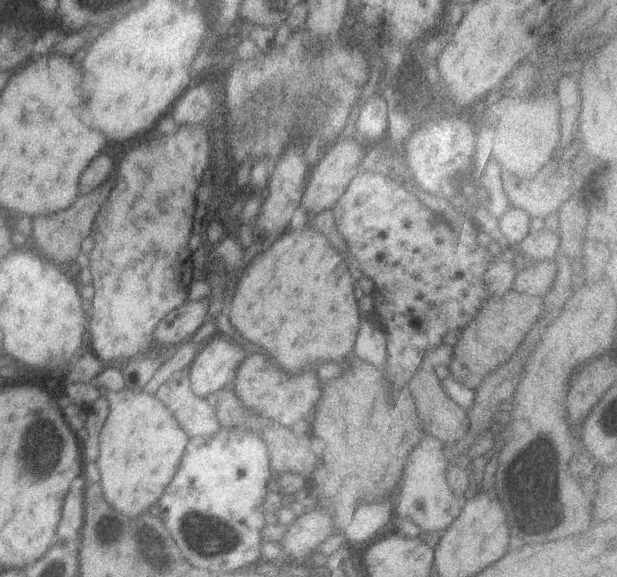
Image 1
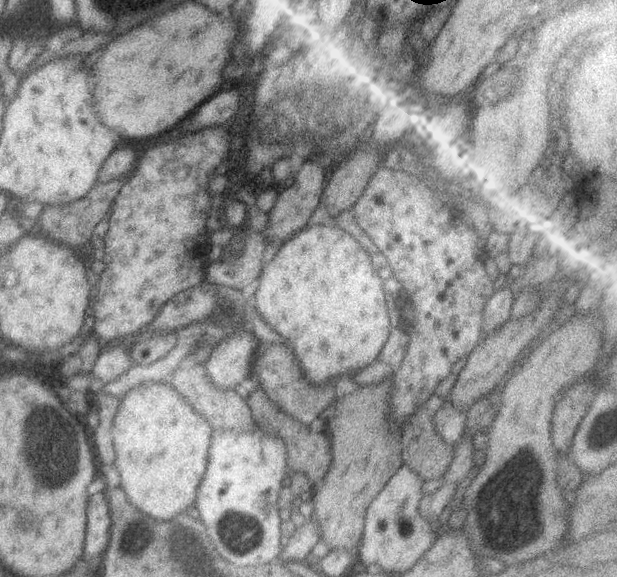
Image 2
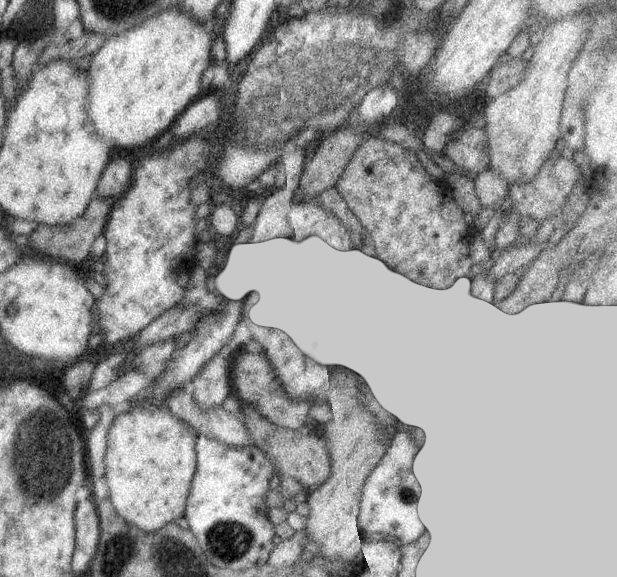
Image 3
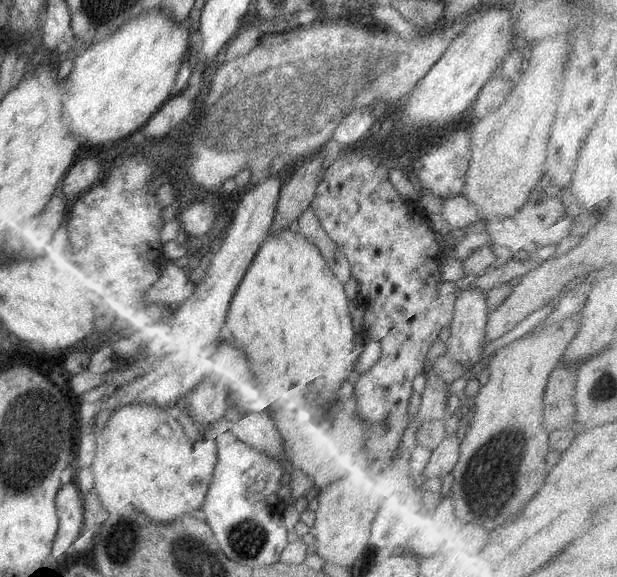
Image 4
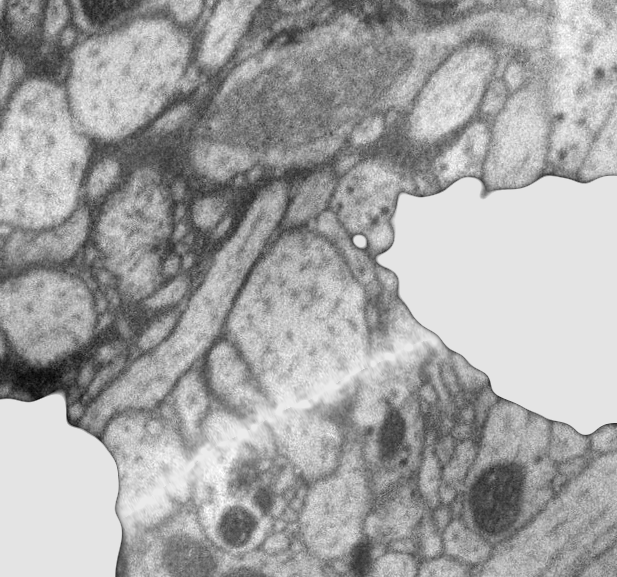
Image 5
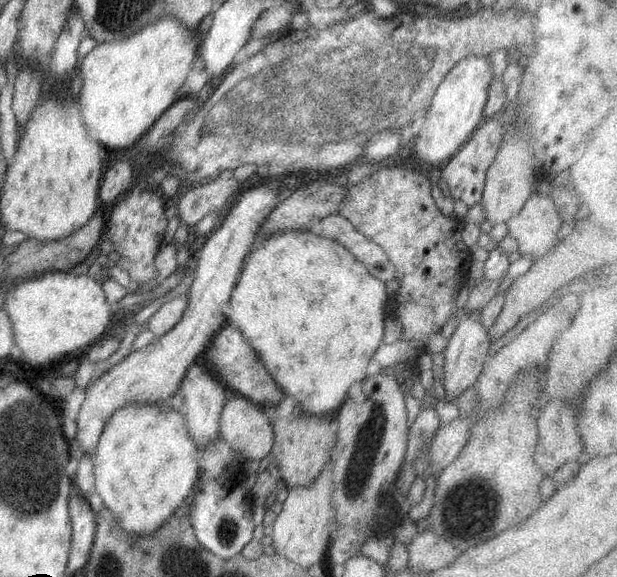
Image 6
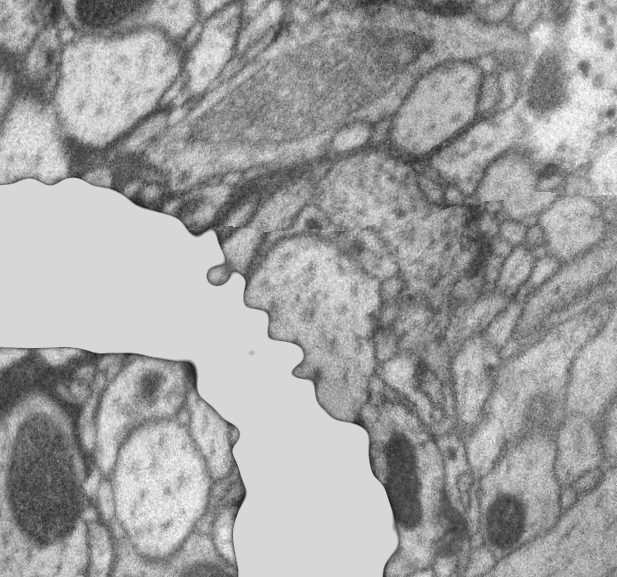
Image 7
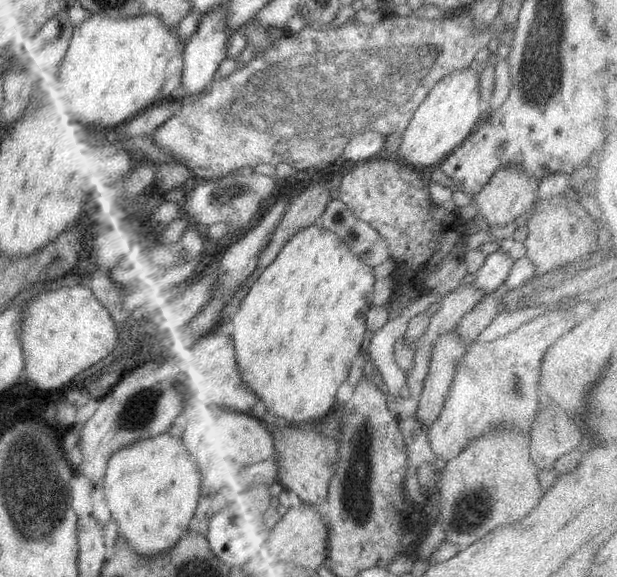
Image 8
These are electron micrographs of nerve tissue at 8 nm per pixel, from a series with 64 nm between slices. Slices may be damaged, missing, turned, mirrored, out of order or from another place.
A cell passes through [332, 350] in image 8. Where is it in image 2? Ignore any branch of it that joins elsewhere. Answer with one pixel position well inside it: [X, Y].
[323, 295]

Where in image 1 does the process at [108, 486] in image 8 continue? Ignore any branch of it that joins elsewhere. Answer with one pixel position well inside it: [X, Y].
[140, 452]

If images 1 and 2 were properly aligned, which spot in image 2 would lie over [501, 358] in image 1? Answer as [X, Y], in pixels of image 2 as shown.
[492, 383]

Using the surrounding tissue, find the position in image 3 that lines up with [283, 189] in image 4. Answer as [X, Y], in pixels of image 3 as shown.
[304, 166]

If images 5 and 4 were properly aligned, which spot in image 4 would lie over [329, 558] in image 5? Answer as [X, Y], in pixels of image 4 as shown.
[336, 570]

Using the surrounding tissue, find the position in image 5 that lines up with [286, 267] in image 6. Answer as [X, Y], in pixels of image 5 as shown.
[284, 276]

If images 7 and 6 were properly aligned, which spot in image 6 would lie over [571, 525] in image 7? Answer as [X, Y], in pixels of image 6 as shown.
[552, 518]

